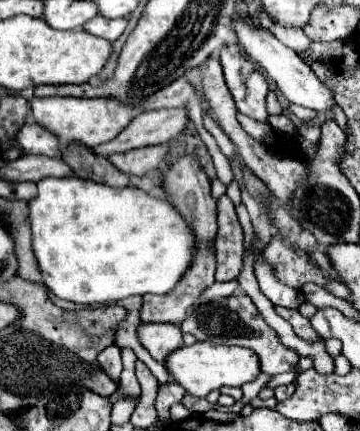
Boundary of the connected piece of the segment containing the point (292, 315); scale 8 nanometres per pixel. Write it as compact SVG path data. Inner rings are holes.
M275 307L275 311L277 311L283 319L287 319L287 321L293 325L293 329L295 329L295 333L297 333L299 337L309 339L309 341L315 341L315 339L317 339L317 333L315 333L315 329L311 327L309 319L307 319L307 317L303 317L297 309L283 309L283 307Z

